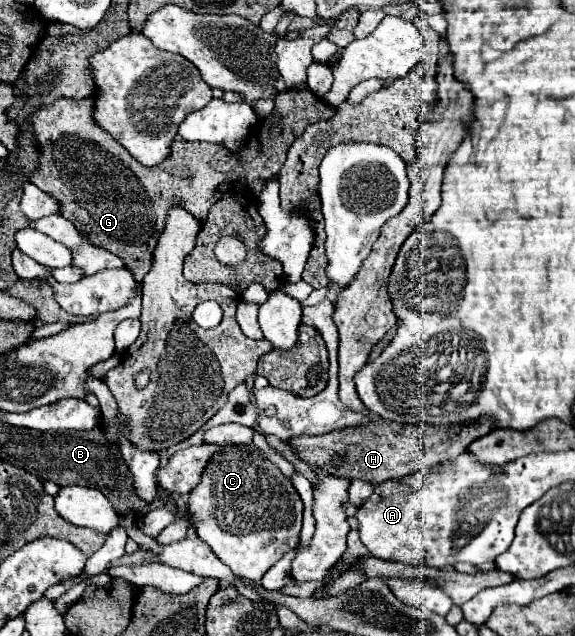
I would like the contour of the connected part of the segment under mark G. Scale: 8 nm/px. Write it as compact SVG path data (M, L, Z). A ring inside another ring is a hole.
M284 90L278 92L276 96L276 110L282 114L280 124L272 124L272 128L266 124L266 120L256 124L256 130L250 134L250 140L246 142L246 148L242 150L242 156L230 154L224 146L216 144L206 144L206 142L174 142L172 144L172 154L166 158L160 166L154 168L144 168L140 166L126 150L122 144L118 144L110 134L94 126L94 98L88 96L82 102L70 100L70 98L60 98L54 102L54 106L40 108L32 114L30 124L36 130L38 142L40 142L40 168L32 178L32 184L36 184L42 192L50 194L58 204L60 204L60 214L68 218L70 222L76 224L80 236L84 236L90 244L98 248L106 248L122 262L126 268L134 274L136 282L142 282L142 278L150 272L152 266L152 254L158 244L158 238L164 230L166 214L174 206L186 208L186 212L194 214L194 218L202 224L206 220L206 214L210 206L222 198L224 192L228 190L242 190L248 188L254 180L260 178L274 178L284 160L286 160L286 150L288 146L306 130L308 124L314 124L318 120L326 120L334 116L334 108L326 106L326 102L318 100L310 90Z

